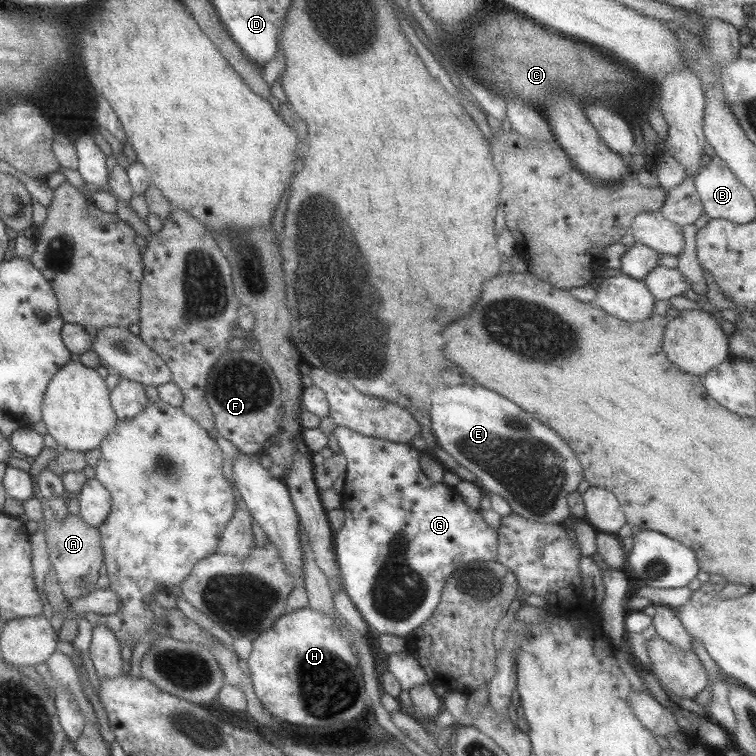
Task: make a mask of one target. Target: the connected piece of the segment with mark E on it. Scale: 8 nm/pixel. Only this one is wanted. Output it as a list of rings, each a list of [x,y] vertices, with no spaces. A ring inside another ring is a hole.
[[[481,386],[435,390],[428,414],[436,444],[475,475],[485,494],[501,496],[514,514],[526,520],[548,524],[571,517],[566,497],[581,482],[581,463],[551,428]]]

